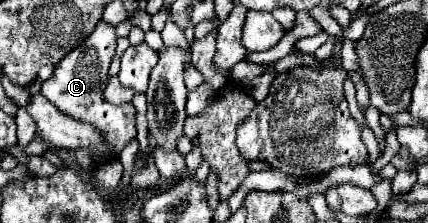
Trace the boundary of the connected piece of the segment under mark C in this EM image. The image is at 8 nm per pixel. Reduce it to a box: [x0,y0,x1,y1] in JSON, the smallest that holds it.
[41,19,137,153]

